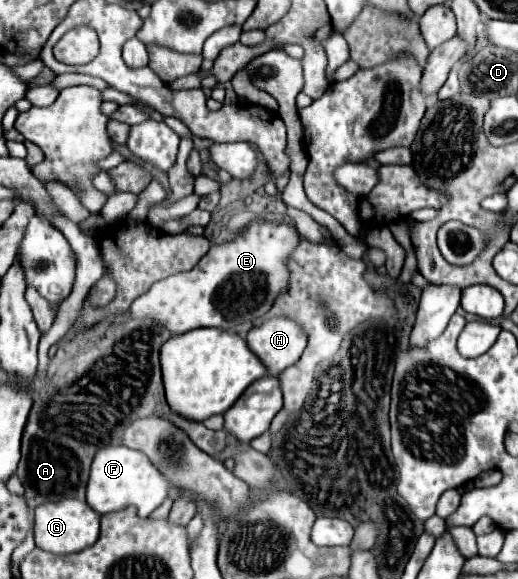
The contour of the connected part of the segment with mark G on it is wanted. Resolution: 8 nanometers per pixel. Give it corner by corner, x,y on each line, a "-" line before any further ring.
77,498
37,506
35,508
35,526
33,526
35,546
45,552
57,554
57,556
85,550
85,548
93,546
95,540
99,538
99,518
101,516
95,510
91,510
87,506
87,502
81,502

